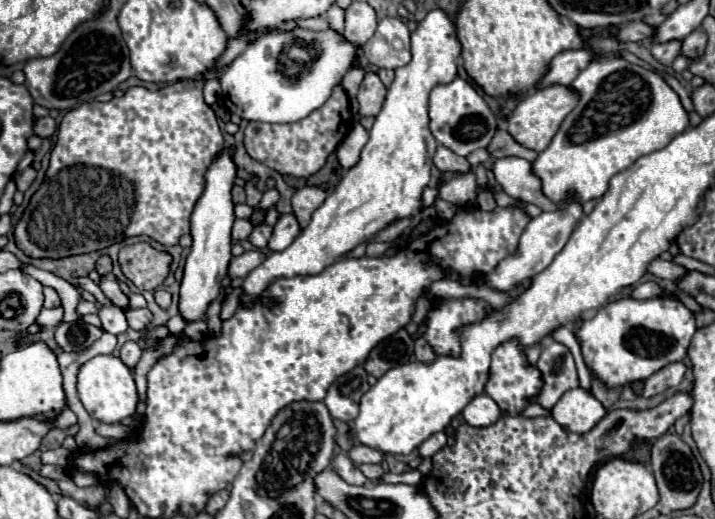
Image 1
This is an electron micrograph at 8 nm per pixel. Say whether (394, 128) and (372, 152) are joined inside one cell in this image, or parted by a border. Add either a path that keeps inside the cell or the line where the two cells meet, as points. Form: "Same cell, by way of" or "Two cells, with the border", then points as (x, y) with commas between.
Same cell, by way of (387, 151)

